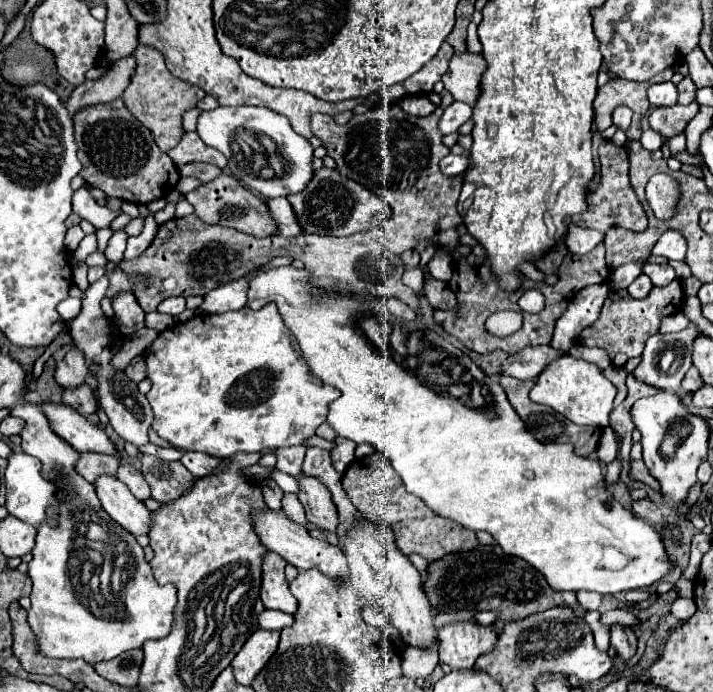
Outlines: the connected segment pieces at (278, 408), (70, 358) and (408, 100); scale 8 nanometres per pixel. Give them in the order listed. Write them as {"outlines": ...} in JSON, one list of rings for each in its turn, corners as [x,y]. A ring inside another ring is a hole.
{"outlines":[[[[274,303],[264,305],[258,311],[244,307],[222,315],[204,315],[204,319],[196,315],[186,323],[176,323],[162,331],[144,355],[148,379],[152,382],[146,394],[154,411],[152,429],[176,449],[202,451],[220,459],[238,451],[268,451],[304,445],[304,441],[314,435],[316,427],[326,421],[328,405],[340,395],[320,379],[314,383],[298,341],[284,325]]],[[[72,347],[66,355],[64,361],[60,361],[56,365],[56,383],[62,387],[62,389],[68,389],[68,387],[80,387],[86,383],[86,375],[88,375],[88,365],[86,365],[86,359],[84,355]]],[[[404,97],[400,99],[400,107],[410,115],[428,115],[432,109],[436,109],[434,103],[430,103],[428,97]]]]}

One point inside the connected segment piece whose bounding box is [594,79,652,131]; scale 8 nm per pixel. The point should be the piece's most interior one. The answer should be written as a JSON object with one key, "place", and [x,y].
{"place":[616,92]}

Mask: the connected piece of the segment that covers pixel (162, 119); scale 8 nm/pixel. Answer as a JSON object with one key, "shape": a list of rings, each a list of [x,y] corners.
{"shape":[[[138,45],[136,51],[136,61],[138,61],[138,67],[136,67],[136,73],[132,75],[132,81],[130,85],[126,87],[122,99],[128,107],[128,111],[144,125],[150,129],[156,145],[160,147],[160,151],[168,151],[172,147],[176,147],[184,135],[184,129],[182,129],[182,115],[184,111],[196,107],[196,103],[206,95],[200,87],[196,85],[190,85],[182,79],[176,79],[168,69],[166,69],[166,63],[164,63],[164,55],[160,51],[156,51],[154,47],[144,47],[144,45]]]}

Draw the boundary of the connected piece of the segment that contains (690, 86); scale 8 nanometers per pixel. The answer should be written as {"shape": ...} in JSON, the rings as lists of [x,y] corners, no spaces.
{"shape":[[[684,77],[684,79],[680,81],[678,93],[680,93],[680,97],[678,97],[678,103],[680,103],[680,105],[694,103],[694,99],[696,99],[696,85],[692,83],[690,77]]]}

